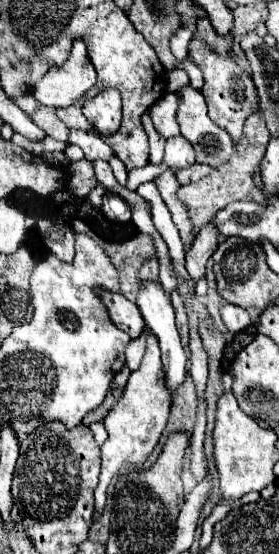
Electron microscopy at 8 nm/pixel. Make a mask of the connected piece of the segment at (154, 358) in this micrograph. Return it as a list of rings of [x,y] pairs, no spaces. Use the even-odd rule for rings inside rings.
[[[148,332],[148,346],[146,346],[146,354],[142,358],[140,368],[130,374],[128,384],[122,392],[122,398],[118,400],[118,404],[114,404],[114,408],[104,418],[108,440],[100,446],[102,474],[100,474],[100,482],[94,490],[94,496],[96,496],[94,516],[92,516],[94,520],[98,520],[102,516],[104,506],[106,506],[106,490],[110,486],[110,480],[120,472],[120,468],[126,464],[130,464],[134,468],[144,466],[146,458],[150,456],[150,452],[154,450],[154,446],[158,444],[158,440],[166,428],[168,410],[170,410],[170,396],[168,396],[168,392],[164,388],[164,380],[162,380],[160,348],[158,348],[158,342],[152,338],[152,334]]]

